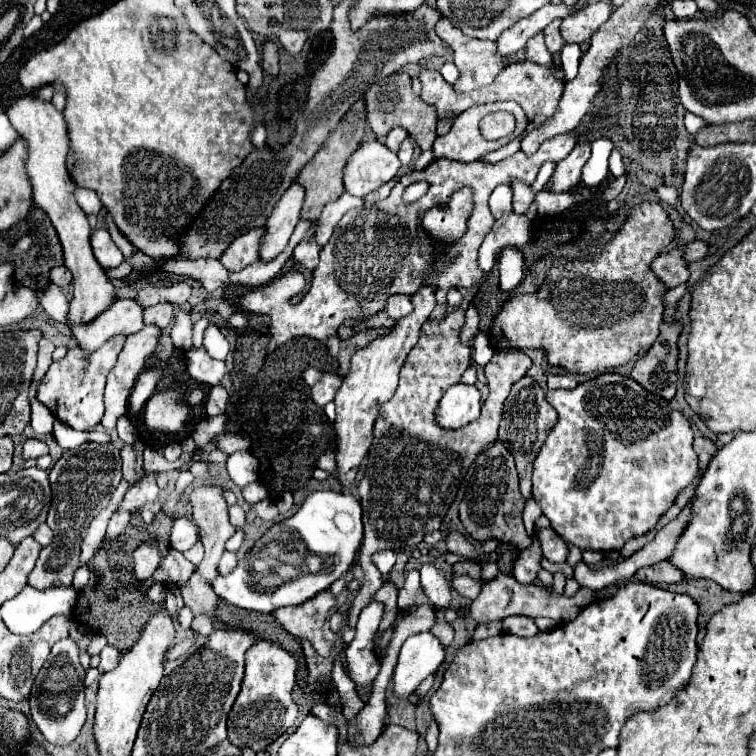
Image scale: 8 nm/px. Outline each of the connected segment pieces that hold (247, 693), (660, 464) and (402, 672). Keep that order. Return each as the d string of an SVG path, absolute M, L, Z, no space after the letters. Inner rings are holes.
M259 640L255 646L249 648L247 652L247 660L245 660L245 678L243 678L243 688L229 712L229 720L227 720L227 738L233 746L237 746L239 750L243 748L251 748L253 752L263 752L269 748L271 742L275 742L281 734L285 734L297 720L297 704L293 702L293 688L295 688L295 670L297 670L297 662L295 658L283 650L279 644L273 644L269 640Z
M603 374L603 376L597 376L593 380L587 380L587 382L579 384L573 390L547 390L547 402L557 410L559 420L557 420L557 426L551 430L549 438L545 440L541 452L537 454L537 458L533 462L533 496L539 502L543 514L551 520L551 528L559 536L563 536L565 540L575 544L577 548L581 548L581 550L597 550L597 552L621 550L627 540L643 536L645 532L655 528L659 518L675 502L675 496L681 492L681 488L685 488L685 486L689 486L689 484L693 484L697 480L697 476L699 476L697 454L693 452L693 446L691 446L693 444L693 430L691 430L687 418L679 410L673 410L667 400L647 392L633 378L625 378L621 374Z
M419 632L409 636L399 654L399 662L395 666L395 694L407 698L415 692L415 688L433 674L445 658L445 648L437 636L431 632Z

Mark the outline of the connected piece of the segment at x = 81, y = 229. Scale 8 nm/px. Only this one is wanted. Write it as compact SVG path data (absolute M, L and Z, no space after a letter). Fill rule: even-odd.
M27 94L15 100L13 106L7 110L7 118L13 124L13 128L25 136L29 144L29 156L27 156L27 174L33 184L33 200L35 204L51 218L59 240L63 244L65 252L65 266L71 268L73 280L75 280L75 292L69 308L69 320L73 324L81 324L87 320L93 320L99 312L111 306L115 302L115 286L109 282L105 270L99 266L91 252L89 236L91 228L87 222L85 212L77 204L73 196L73 184L65 168L65 156L69 150L69 136L63 114L53 106L53 102L45 102L35 94Z

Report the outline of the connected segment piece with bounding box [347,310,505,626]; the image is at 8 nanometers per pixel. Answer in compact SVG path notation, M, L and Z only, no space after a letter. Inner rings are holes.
M451 310L445 320L441 322L433 322L427 320L421 328L421 336L417 340L417 344L413 346L413 350L409 352L401 374L399 374L399 388L395 392L395 396L383 404L381 414L375 422L375 430L373 430L373 446L369 452L369 462L367 462L367 472L365 478L359 482L359 500L363 506L363 546L359 550L359 564L365 572L365 582L359 590L359 594L355 596L351 608L347 610L347 622L353 626L357 622L359 612L363 610L363 606L367 606L373 600L373 594L381 588L381 572L375 568L375 564L371 562L371 556L379 550L401 550L407 546L417 546L423 542L425 534L439 530L445 512L449 510L459 484L465 476L465 472L469 470L469 466L473 464L475 456L489 446L491 442L497 440L497 428L499 428L499 420L503 414L503 400L493 402L493 408L485 408L479 416L479 420L467 424L467 428L455 430L455 432L443 432L443 428L439 428L435 424L435 408L439 404L437 398L437 388L449 388L453 384L459 382L461 374L465 372L465 368L469 368L471 364L471 346L467 342L459 340L459 332L463 326L463 310Z

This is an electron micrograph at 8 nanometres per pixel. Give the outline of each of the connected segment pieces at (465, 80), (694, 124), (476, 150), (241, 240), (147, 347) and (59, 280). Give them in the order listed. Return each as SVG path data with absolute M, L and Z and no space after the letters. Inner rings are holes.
M441 18L435 32L455 52L455 66L461 78L453 84L455 92L471 92L493 82L493 78L505 68L505 58L495 56L495 42L469 38L459 28L453 28L447 18Z
M689 112L685 114L685 126L687 126L687 130L689 130L693 136L703 128L703 124L707 126L707 122L705 122L703 118L699 118L699 116L695 116L695 114L689 114Z
M493 102L493 104L483 104L483 106L473 106L465 112L461 112L453 124L453 128L445 134L445 136L437 136L435 144L433 144L433 154L435 158L449 158L449 160L457 160L457 162L475 162L475 160L481 160L487 152L493 152L493 150L499 150L501 146L505 146L509 140L517 138L523 130L527 128L527 116L523 112L523 108L517 104L517 102ZM495 110L505 110L505 112L511 112L515 116L515 132L507 138L501 138L501 140L485 140L481 138L481 130L479 130L479 122L483 116L487 116L489 112L495 112Z
M263 228L261 230L251 230L243 236L239 236L219 258L221 264L229 270L229 272L239 272L249 264L257 262L259 256L259 242L263 238Z
M145 326L141 332L137 332L133 336L127 336L127 342L125 342L125 346L123 346L119 358L117 358L117 364L115 364L115 368L107 376L107 386L105 386L105 416L101 420L103 428L113 430L115 424L117 424L117 420L121 416L127 416L127 398L131 394L131 388L133 388L139 372L145 368L149 356L155 352L155 348L159 344L159 336L161 336L161 330L155 328L155 326Z
M57 266L51 270L51 282L55 282L61 288L67 288L71 284L71 272L65 266Z

